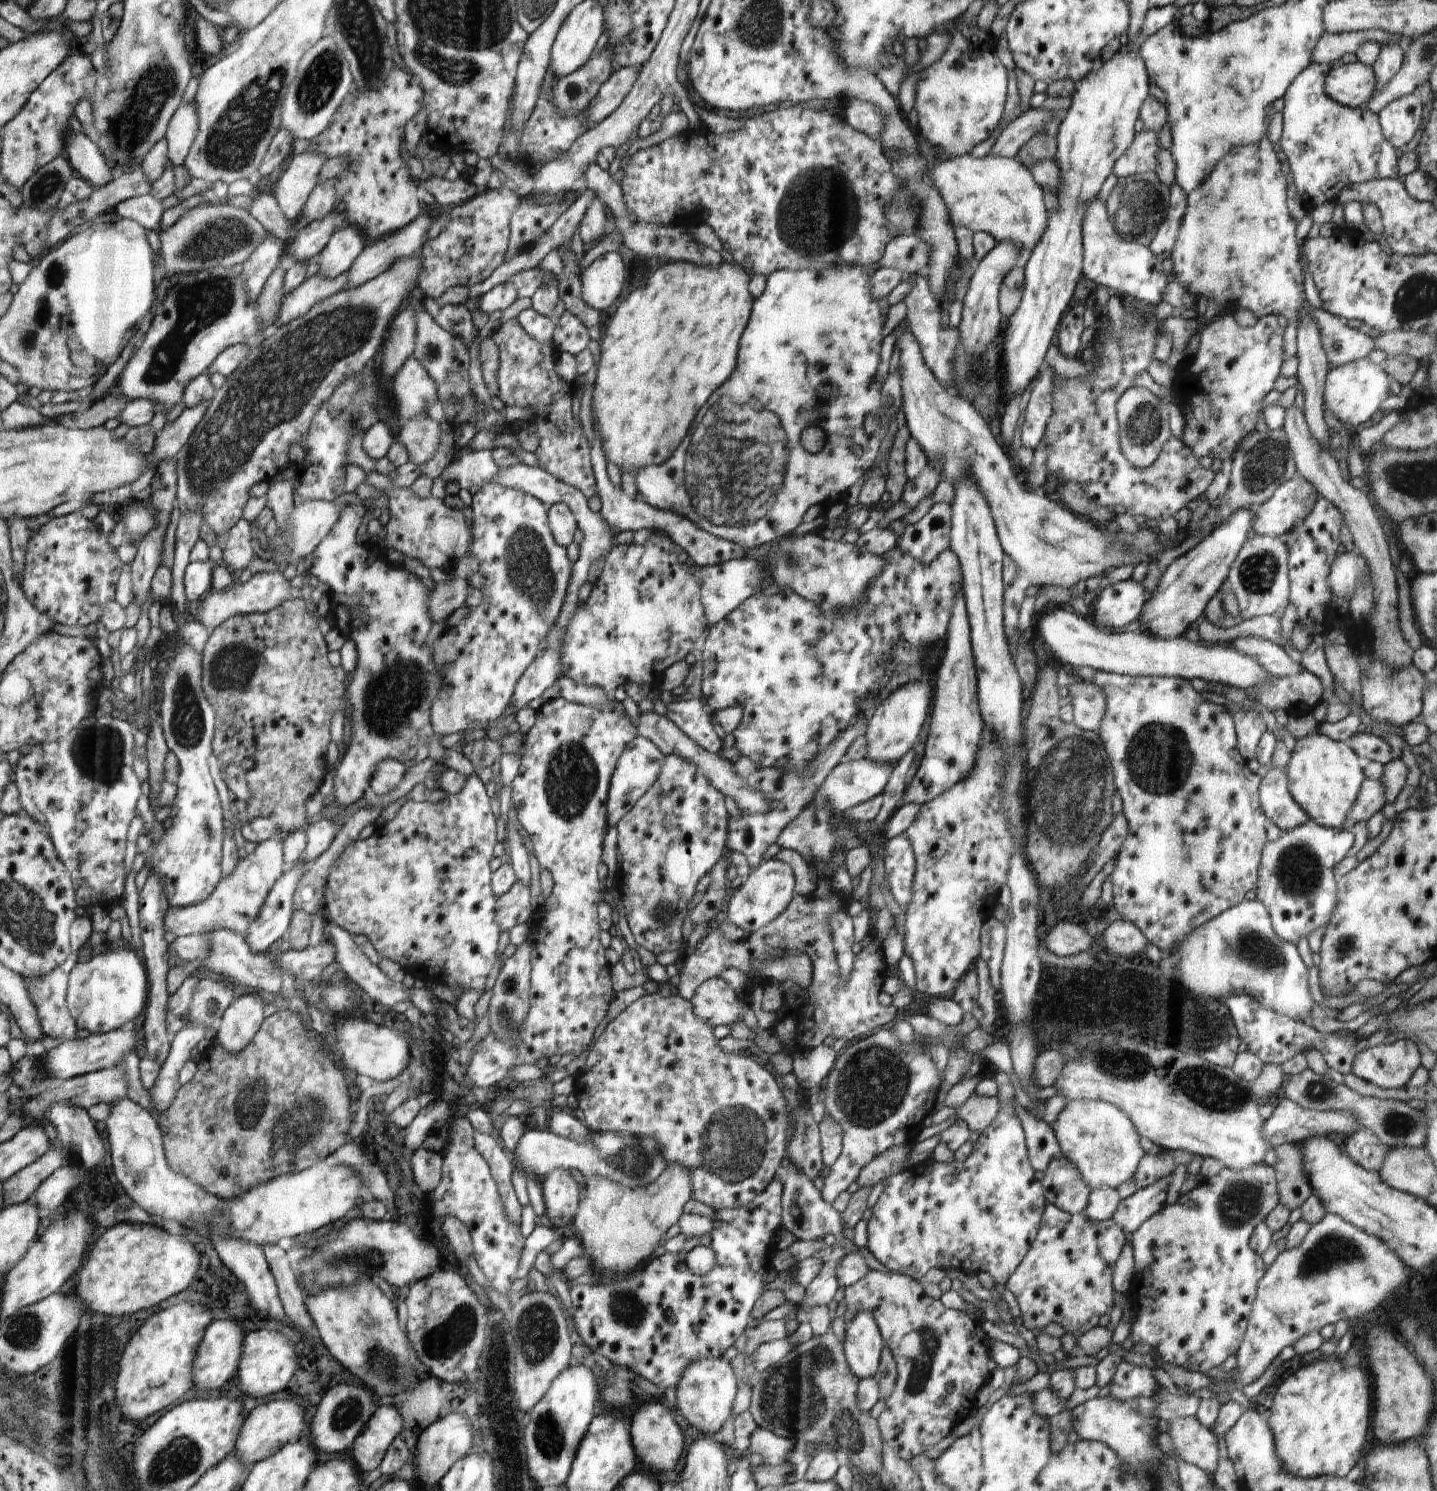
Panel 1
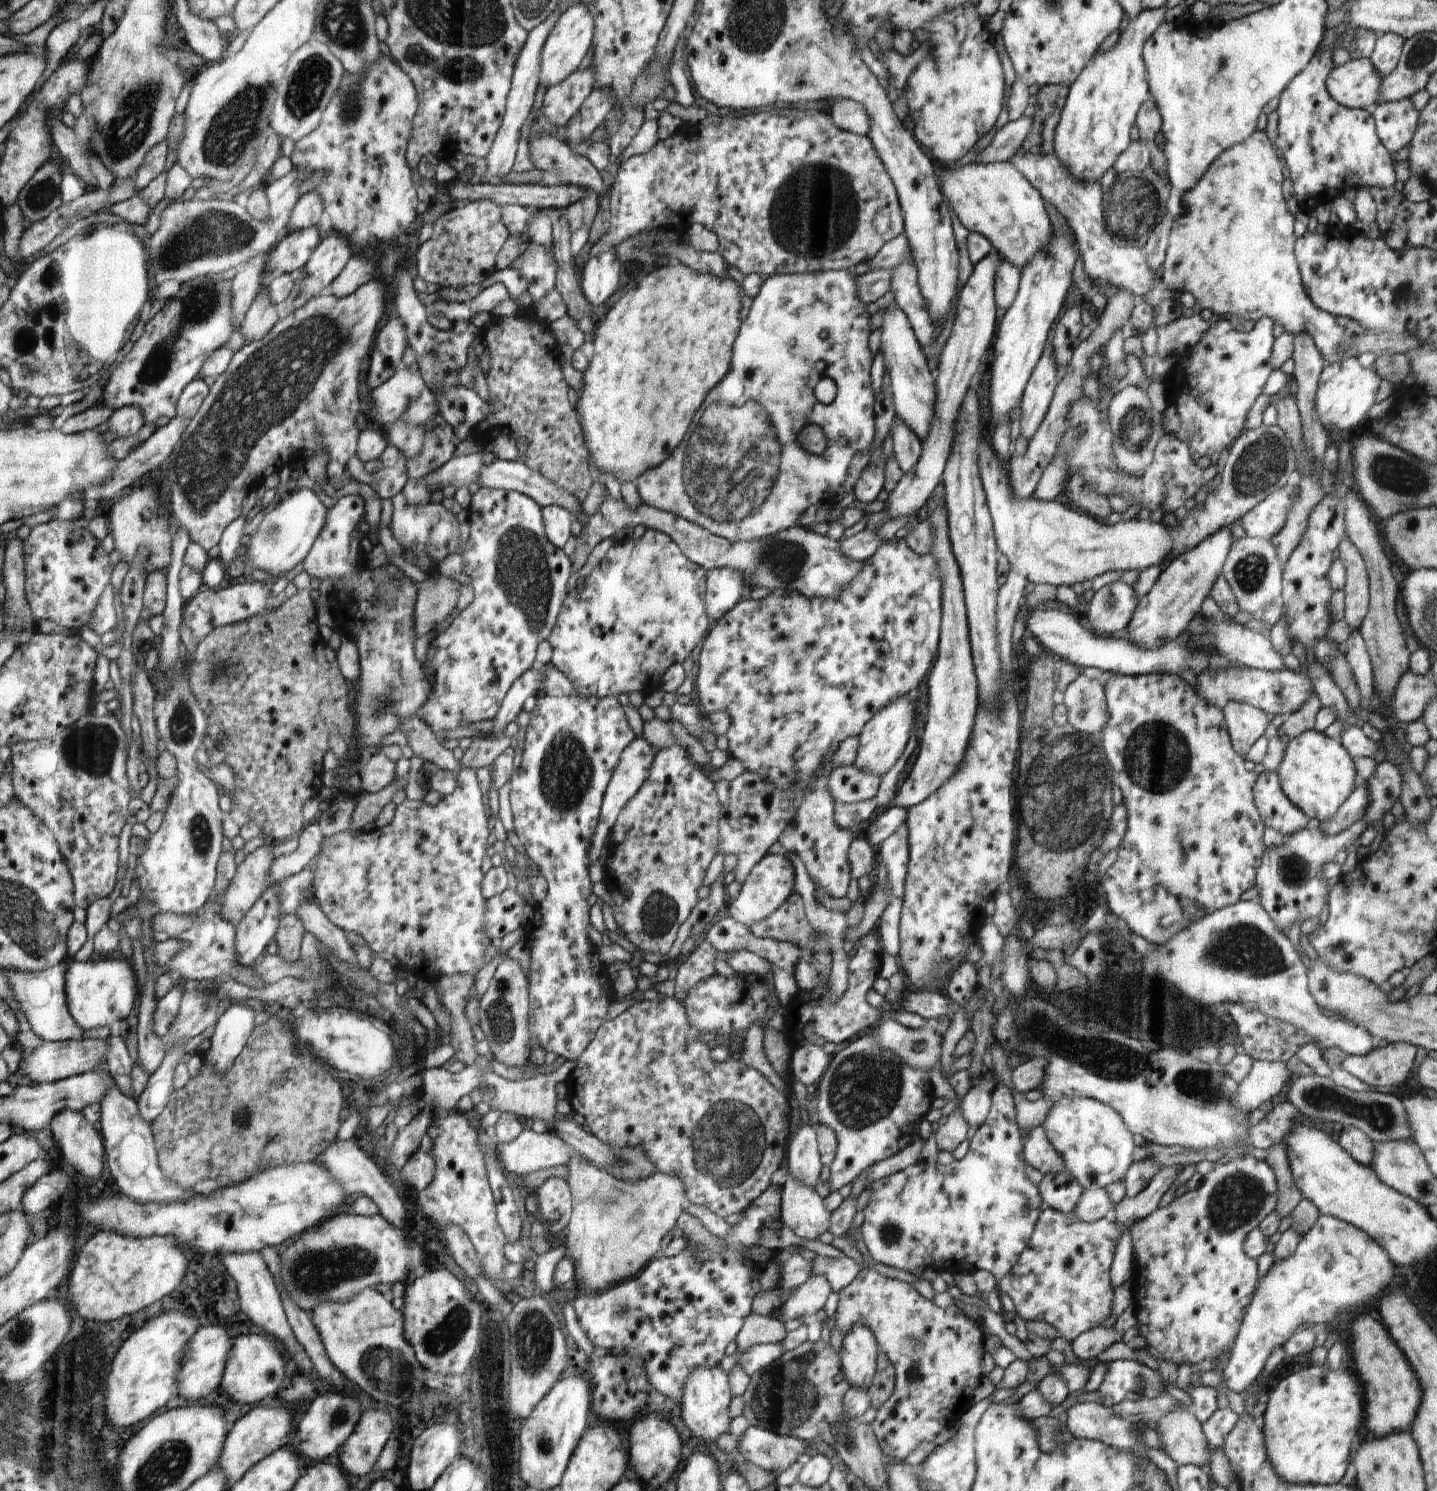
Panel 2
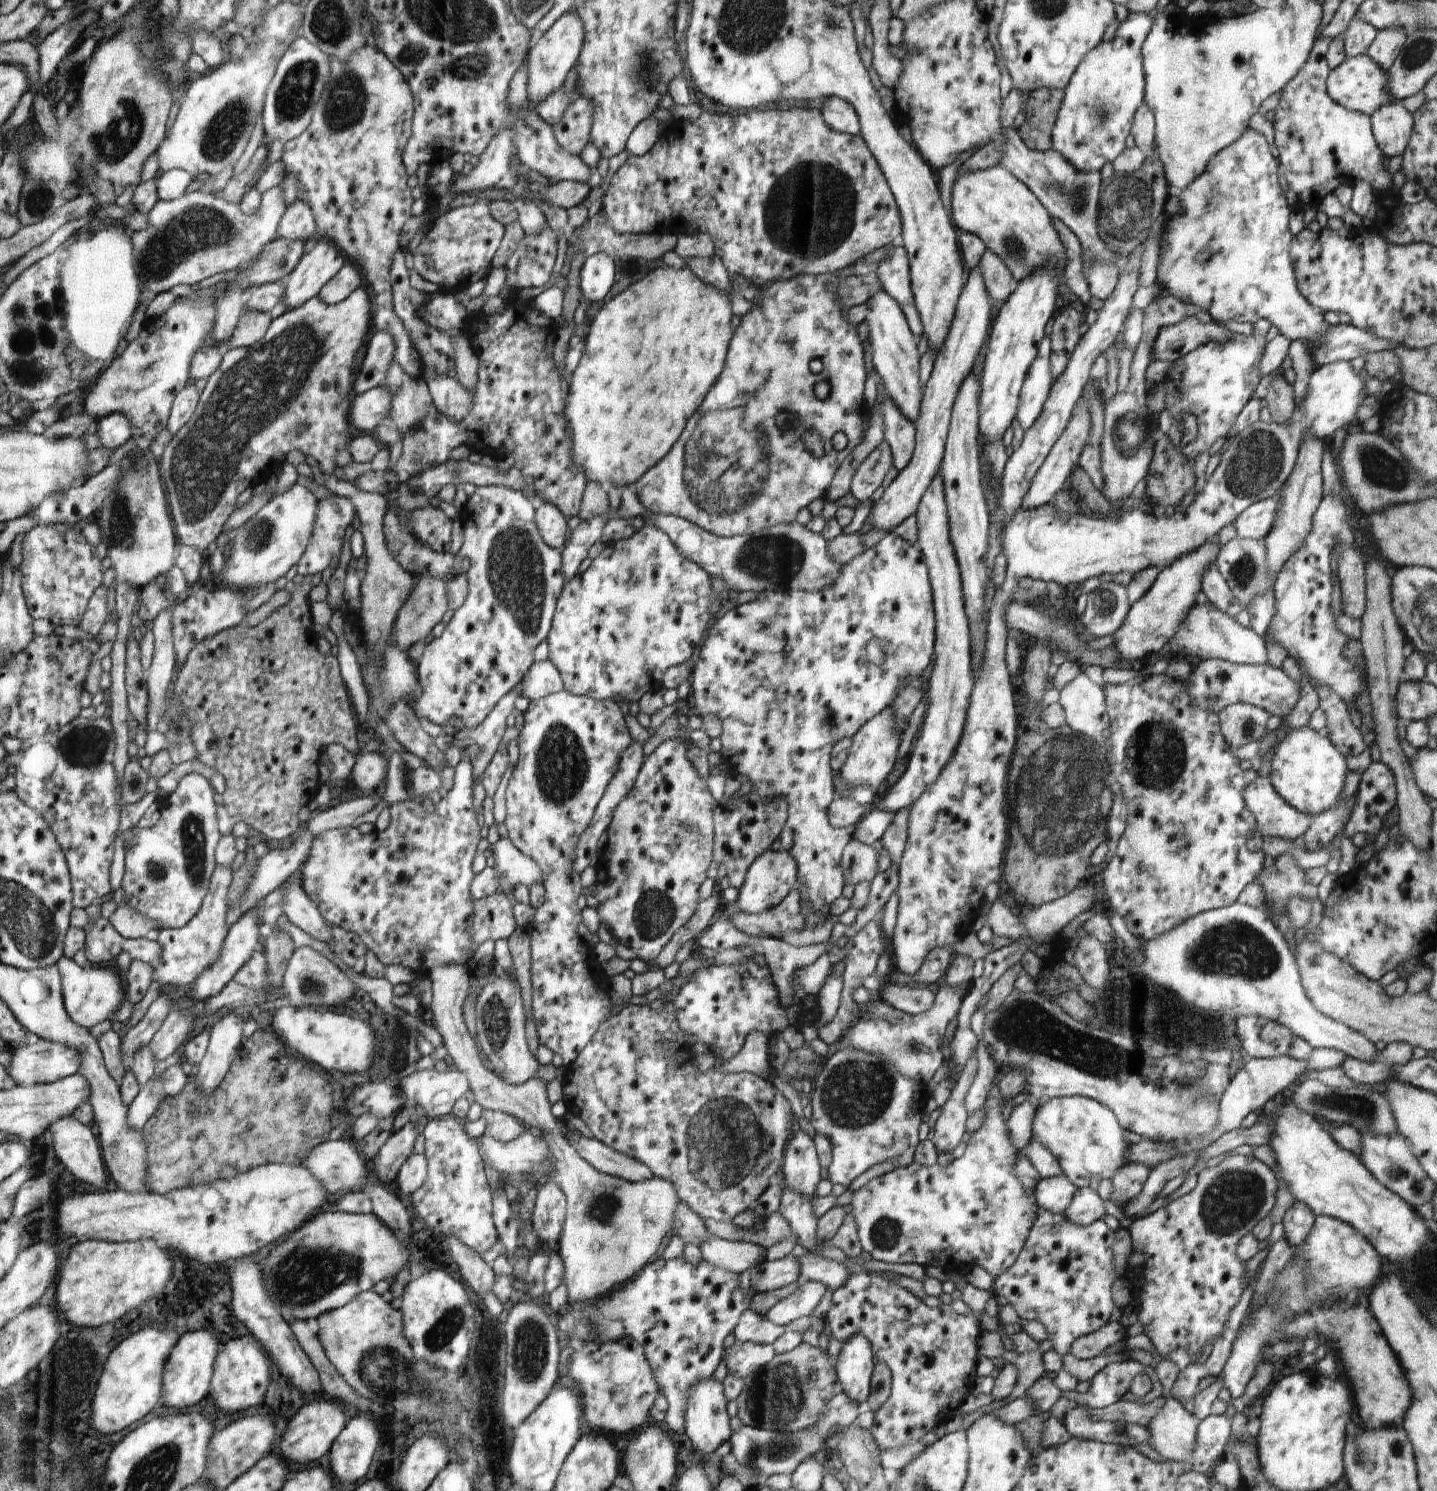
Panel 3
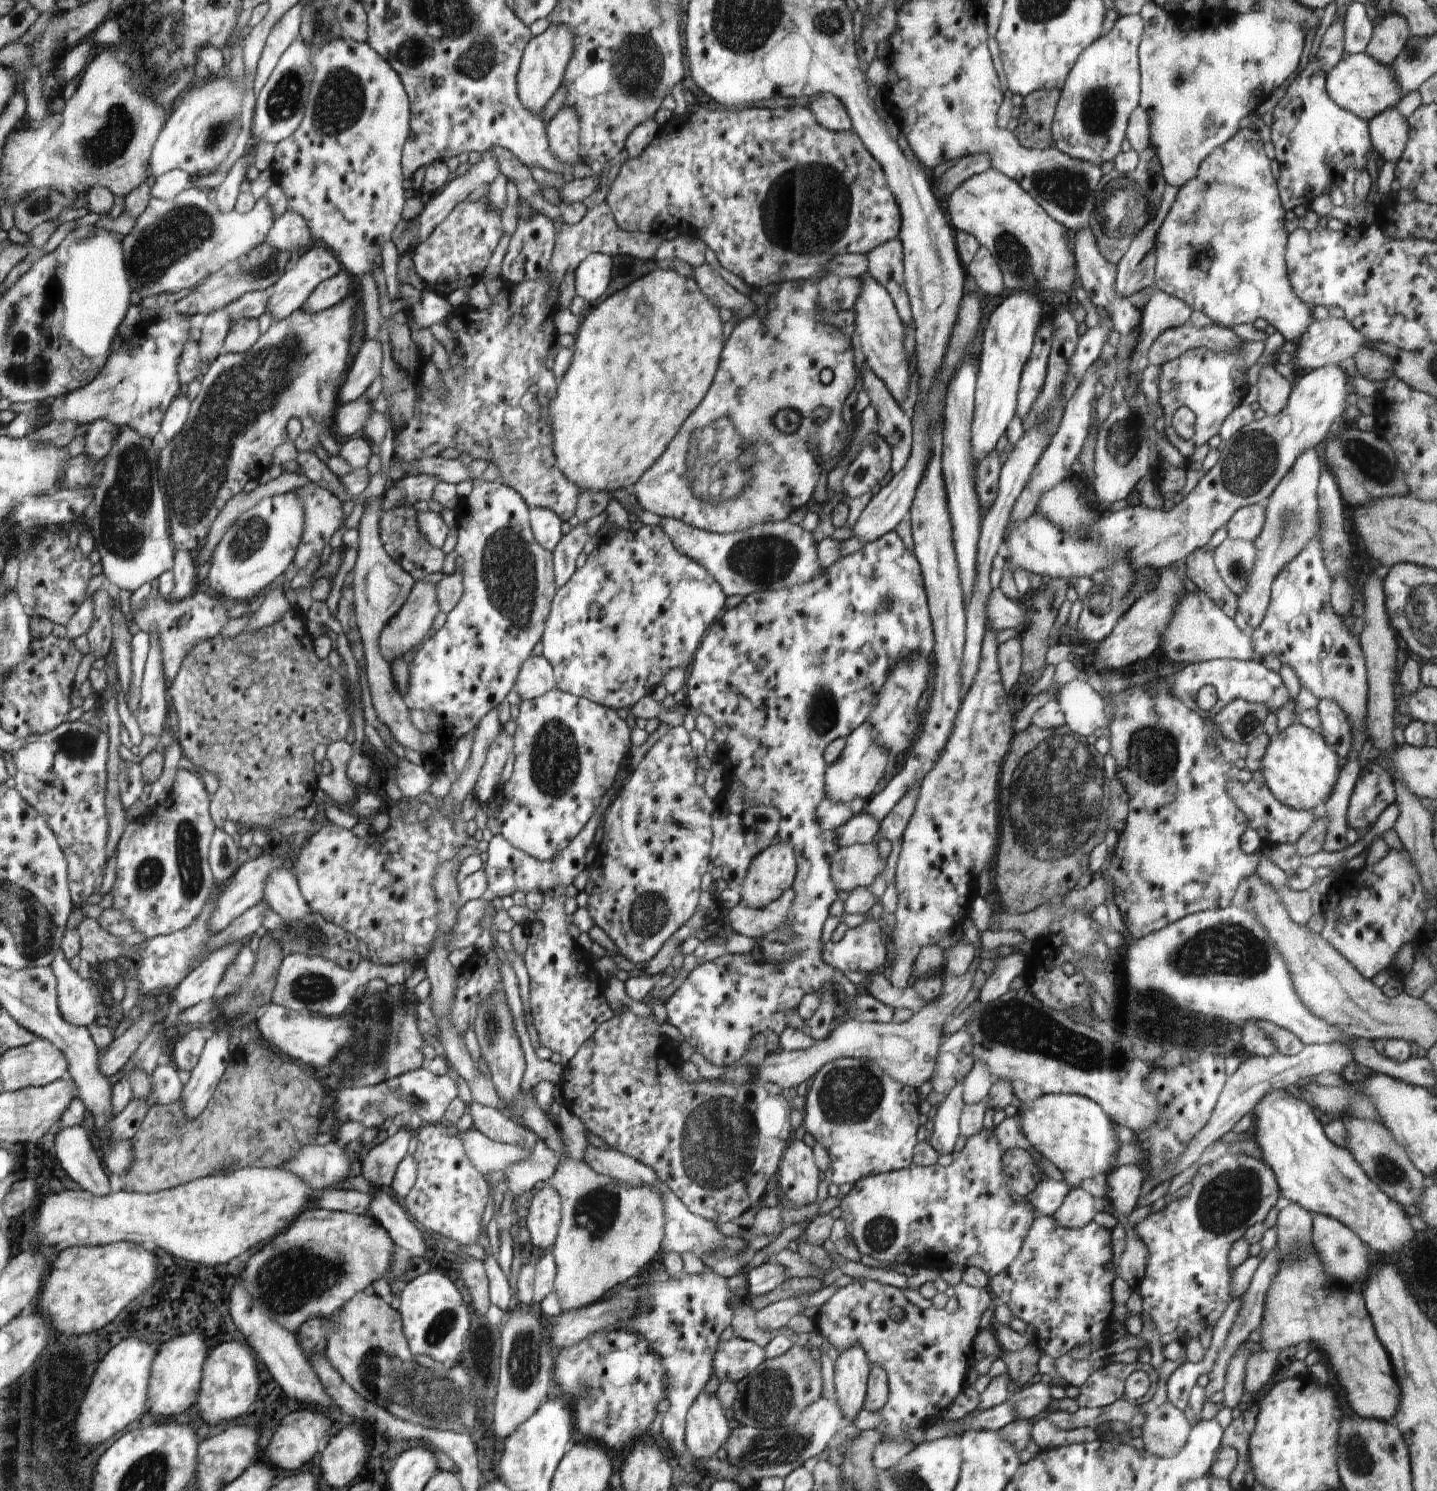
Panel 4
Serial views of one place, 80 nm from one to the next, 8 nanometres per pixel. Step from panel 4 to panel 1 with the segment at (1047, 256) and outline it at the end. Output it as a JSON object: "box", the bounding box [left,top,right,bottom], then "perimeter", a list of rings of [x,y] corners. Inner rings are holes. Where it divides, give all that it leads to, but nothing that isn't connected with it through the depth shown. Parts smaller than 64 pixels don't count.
{"box":[929,154,1048,267],"perimeter":[[[960,154],[931,166],[929,174],[948,207],[953,226],[965,226],[972,232],[984,231],[998,243],[1012,243],[1022,250],[1017,265],[1023,267],[1032,249],[1047,227],[1048,212],[1041,186],[1018,158],[986,155],[982,158]]]}

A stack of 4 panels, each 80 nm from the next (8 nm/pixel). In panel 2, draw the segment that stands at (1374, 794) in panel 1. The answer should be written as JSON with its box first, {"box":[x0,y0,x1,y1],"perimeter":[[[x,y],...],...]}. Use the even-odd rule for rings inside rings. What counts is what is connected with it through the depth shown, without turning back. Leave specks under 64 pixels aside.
{"box":[1319,781,1368,835],"perimeter":[[[1358,781],[1350,796],[1338,807],[1331,819],[1320,821],[1319,829],[1325,835],[1337,835],[1346,830],[1352,823],[1363,819],[1368,804],[1367,785]]]}

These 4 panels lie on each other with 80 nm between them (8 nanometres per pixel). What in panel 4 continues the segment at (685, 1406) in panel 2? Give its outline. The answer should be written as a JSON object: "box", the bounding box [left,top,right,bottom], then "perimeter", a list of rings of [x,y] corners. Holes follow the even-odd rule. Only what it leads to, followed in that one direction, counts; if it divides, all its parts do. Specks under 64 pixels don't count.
{"box":[687,1390,731,1460],"perimeter":[[[702,1390],[687,1412],[687,1448],[695,1460],[709,1459],[725,1446],[728,1436],[731,1436],[730,1428],[722,1414],[718,1397]]]}

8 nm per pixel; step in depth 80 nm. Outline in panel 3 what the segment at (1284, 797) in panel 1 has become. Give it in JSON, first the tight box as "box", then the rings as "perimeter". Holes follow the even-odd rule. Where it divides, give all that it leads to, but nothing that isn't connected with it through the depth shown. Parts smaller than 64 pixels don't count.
{"box":[1242,776,1313,842],"perimeter":[[[1256,776],[1248,783],[1242,791],[1246,808],[1255,816],[1257,830],[1262,836],[1279,836],[1285,840],[1297,842],[1301,836],[1310,828],[1313,821],[1313,815],[1298,812],[1293,806],[1290,806],[1272,786],[1269,776]]]}

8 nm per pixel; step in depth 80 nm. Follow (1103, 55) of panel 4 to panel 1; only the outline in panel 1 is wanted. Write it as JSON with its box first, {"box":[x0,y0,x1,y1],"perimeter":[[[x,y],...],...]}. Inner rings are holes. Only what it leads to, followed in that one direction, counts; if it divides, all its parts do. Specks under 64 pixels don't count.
{"box":[1001,5,1178,400],"perimeter":[[[1166,5],[1158,8],[1149,8],[1145,14],[1140,32],[1134,41],[1124,41],[1126,47],[1121,47],[1109,60],[1101,60],[1101,66],[1096,72],[1089,72],[1082,80],[1075,84],[1072,94],[1072,103],[1067,109],[1057,132],[1057,151],[1054,160],[1061,172],[1061,185],[1058,188],[1057,199],[1059,207],[1056,212],[1048,213],[1048,222],[1039,243],[1032,249],[1023,266],[1025,270],[1024,286],[1018,308],[1009,319],[1005,320],[1001,331],[1001,364],[1003,377],[1001,378],[1001,392],[1010,400],[1028,388],[1028,385],[1037,376],[1045,365],[1046,351],[1056,328],[1060,324],[1065,312],[1070,308],[1070,301],[1076,284],[1083,276],[1083,244],[1082,219],[1085,204],[1098,196],[1104,180],[1113,172],[1116,160],[1122,156],[1135,137],[1134,126],[1139,118],[1142,103],[1148,98],[1149,76],[1146,65],[1141,57],[1141,44],[1155,32],[1164,28],[1174,20],[1174,13],[1178,10],[1175,5]]]}

